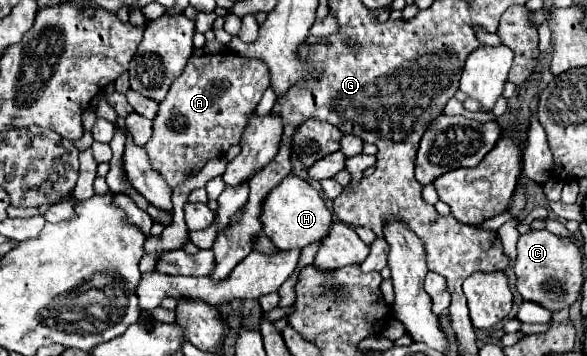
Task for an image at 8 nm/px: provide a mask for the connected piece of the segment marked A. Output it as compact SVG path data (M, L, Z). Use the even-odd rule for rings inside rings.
M227 49L213 55L193 55L181 77L173 81L167 97L159 103L153 135L143 145L151 169L175 189L201 171L209 159L223 157L231 145L239 143L247 117L255 111L269 81L271 73L261 59L243 57Z

